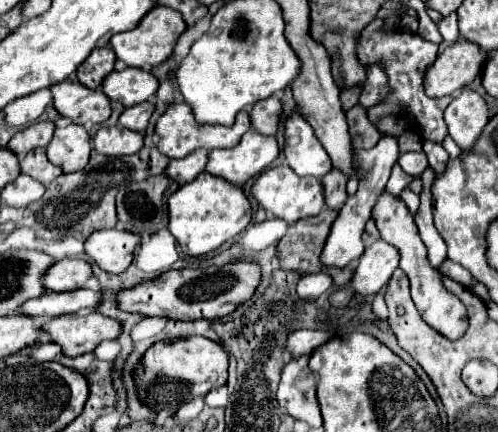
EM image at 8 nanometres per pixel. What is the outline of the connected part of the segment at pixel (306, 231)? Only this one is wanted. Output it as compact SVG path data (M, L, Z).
M325 209L315 217L305 217L289 225L285 237L277 243L277 257L281 269L319 273L323 243L331 231L337 211Z

